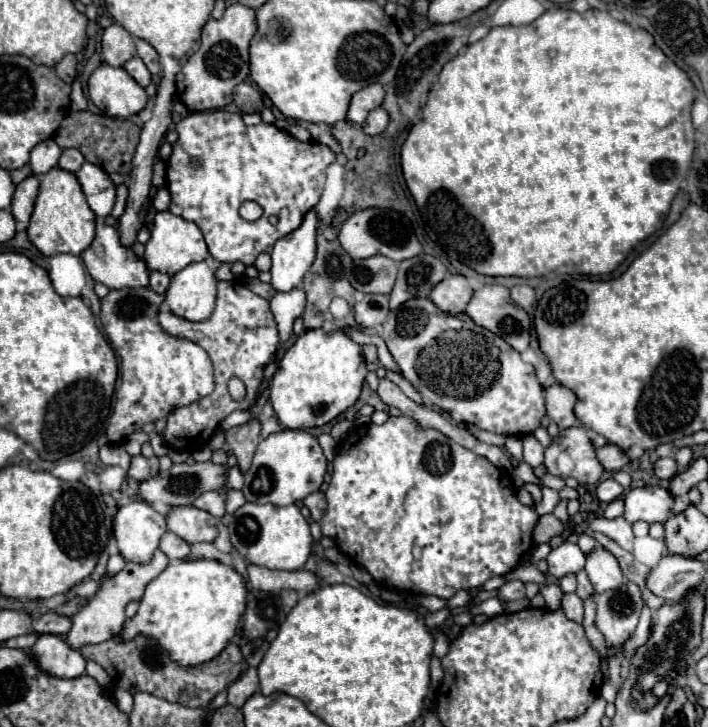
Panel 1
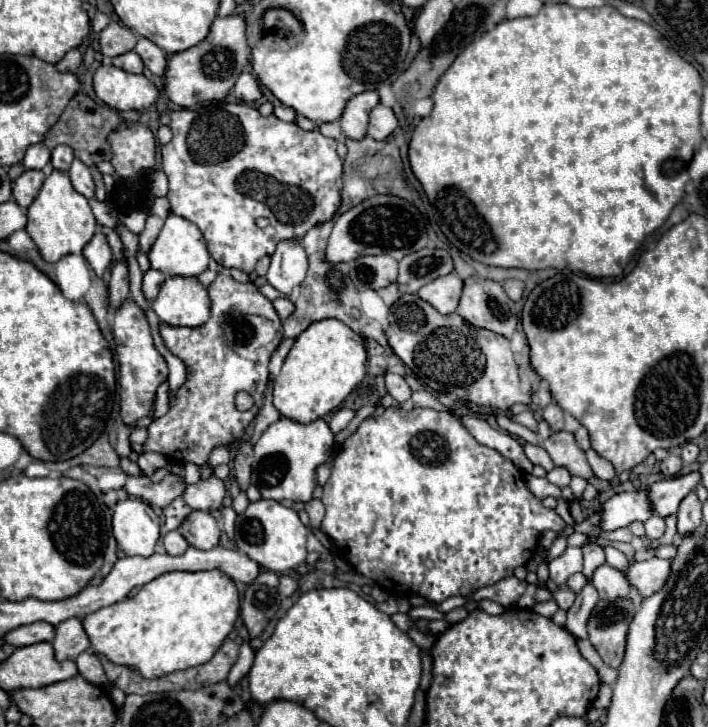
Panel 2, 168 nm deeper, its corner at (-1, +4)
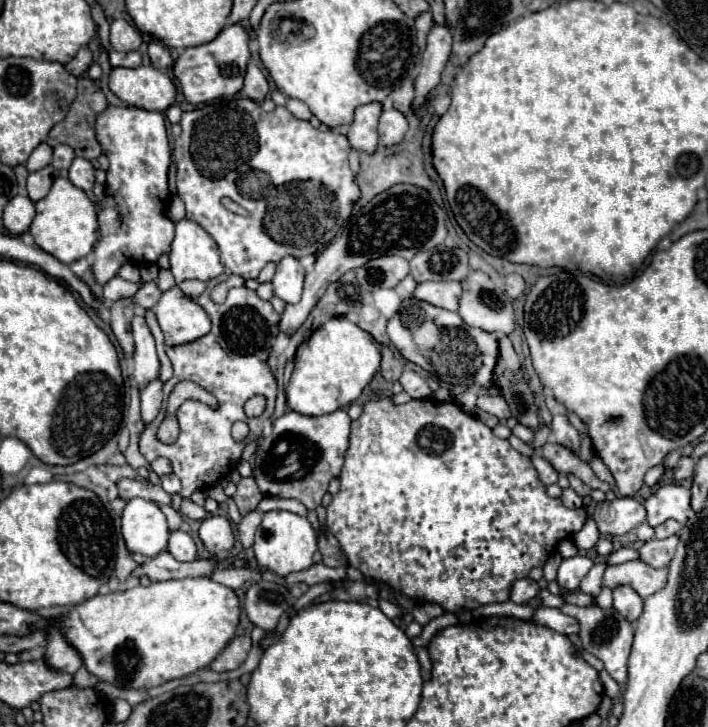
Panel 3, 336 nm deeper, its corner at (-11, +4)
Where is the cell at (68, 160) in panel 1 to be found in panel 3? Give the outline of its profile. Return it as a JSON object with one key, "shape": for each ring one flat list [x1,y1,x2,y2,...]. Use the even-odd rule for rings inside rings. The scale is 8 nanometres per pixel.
{"shape":[[57,145,53,149,53,167,55,169,69,169,73,159,75,159,75,151,69,145]]}

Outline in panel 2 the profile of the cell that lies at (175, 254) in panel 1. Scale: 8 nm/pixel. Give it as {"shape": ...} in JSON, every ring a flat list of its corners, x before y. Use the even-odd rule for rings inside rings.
{"shape":[[169,213,155,245,149,251,149,261,151,261,151,269,161,271,167,277,197,277,207,269,209,251,207,251,205,239,201,231,197,229,197,225,193,225,191,221,183,217]]}

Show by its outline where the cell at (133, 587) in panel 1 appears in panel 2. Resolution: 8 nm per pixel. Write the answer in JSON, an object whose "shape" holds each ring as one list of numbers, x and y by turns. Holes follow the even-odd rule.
{"shape":[[73,617,55,627,55,637,51,645,53,645,57,661,65,661,65,659,75,661,79,653,89,649,89,639,85,637,85,631,81,629,81,621]]}

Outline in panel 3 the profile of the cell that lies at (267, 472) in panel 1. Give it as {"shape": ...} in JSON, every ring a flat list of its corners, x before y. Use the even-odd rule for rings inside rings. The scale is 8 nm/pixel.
{"shape":[[343,409,321,417,305,417,295,411,279,417,255,453,255,479,263,495,293,497,307,509,315,509,327,493,329,481,341,473,343,455,349,445,349,425,351,419]]}

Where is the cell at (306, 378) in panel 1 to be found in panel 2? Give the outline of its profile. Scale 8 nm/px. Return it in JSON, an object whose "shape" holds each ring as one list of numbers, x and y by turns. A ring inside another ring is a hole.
{"shape":[[323,319,309,325,293,343,273,387,273,405,283,417,309,423,339,409,343,399,367,373,363,337,337,319]]}

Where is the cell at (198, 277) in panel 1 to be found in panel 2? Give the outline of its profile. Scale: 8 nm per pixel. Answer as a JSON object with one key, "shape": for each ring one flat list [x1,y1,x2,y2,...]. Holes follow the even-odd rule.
{"shape":[[167,277,151,309,171,327,199,327,209,319,209,295,195,277]]}

